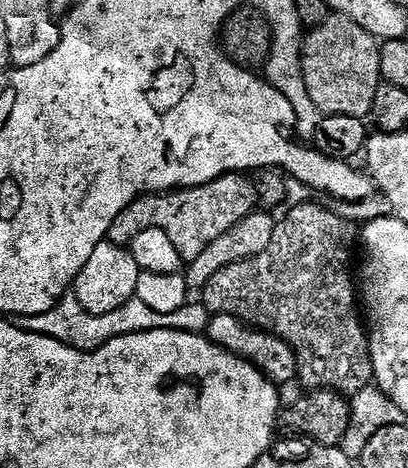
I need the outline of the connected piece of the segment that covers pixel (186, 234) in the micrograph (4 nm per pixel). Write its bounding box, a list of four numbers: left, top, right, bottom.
[107,173,257,263]

